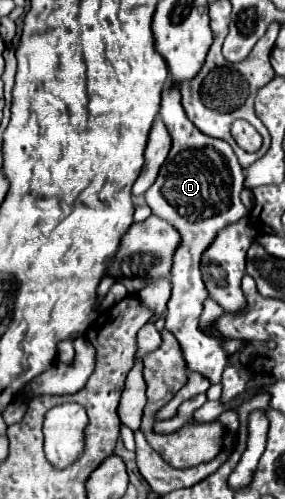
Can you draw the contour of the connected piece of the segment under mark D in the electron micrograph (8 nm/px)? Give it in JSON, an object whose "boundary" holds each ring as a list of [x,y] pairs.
{"boundary":[[[173,83],[165,85],[159,115],[169,127],[169,133],[173,137],[173,147],[159,171],[157,181],[147,189],[145,201],[151,207],[153,215],[173,223],[173,227],[177,227],[177,231],[181,233],[181,247],[179,251],[175,251],[173,259],[173,275],[171,275],[173,289],[171,289],[171,299],[167,303],[165,327],[169,327],[169,331],[177,337],[187,367],[191,371],[205,375],[211,383],[219,383],[229,355],[223,351],[217,339],[207,337],[199,329],[203,301],[209,297],[201,277],[201,255],[213,243],[213,239],[223,227],[237,223],[247,215],[247,209],[239,197],[245,173],[237,161],[237,155],[225,141],[207,137],[193,123],[189,123],[181,105],[181,93],[177,85]]]}

